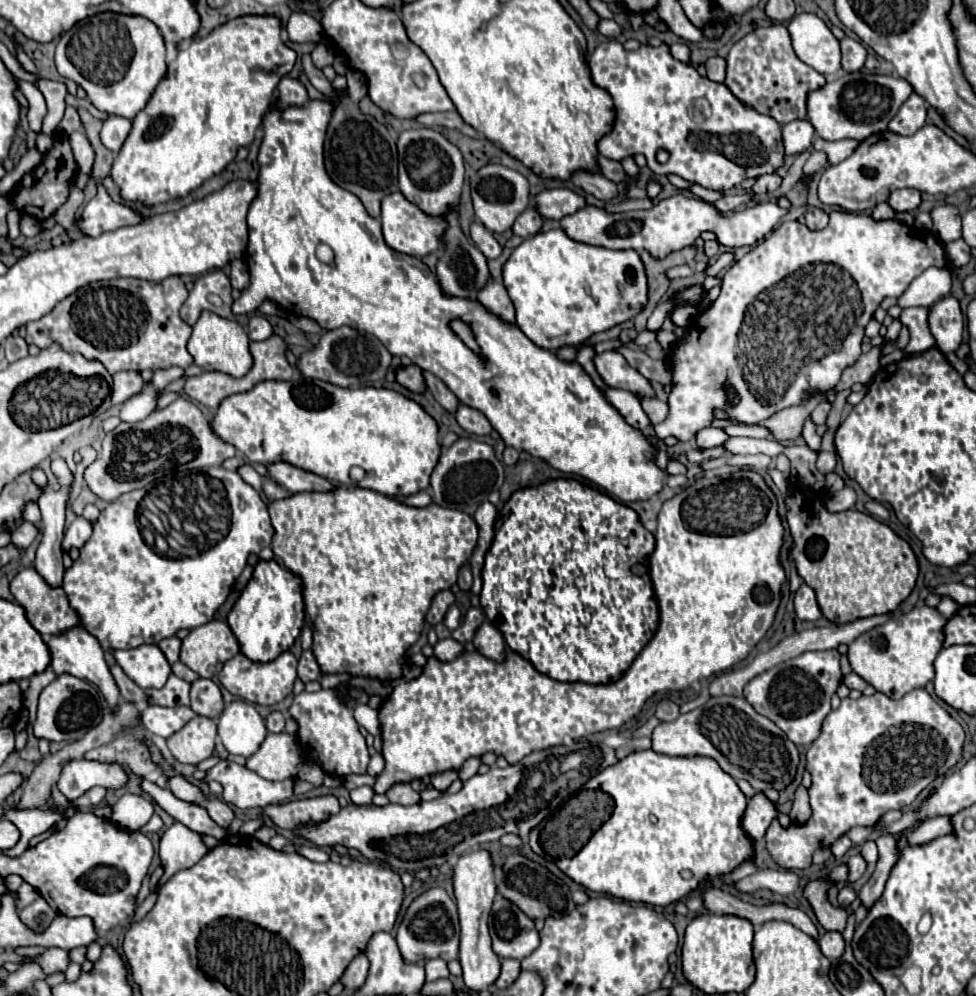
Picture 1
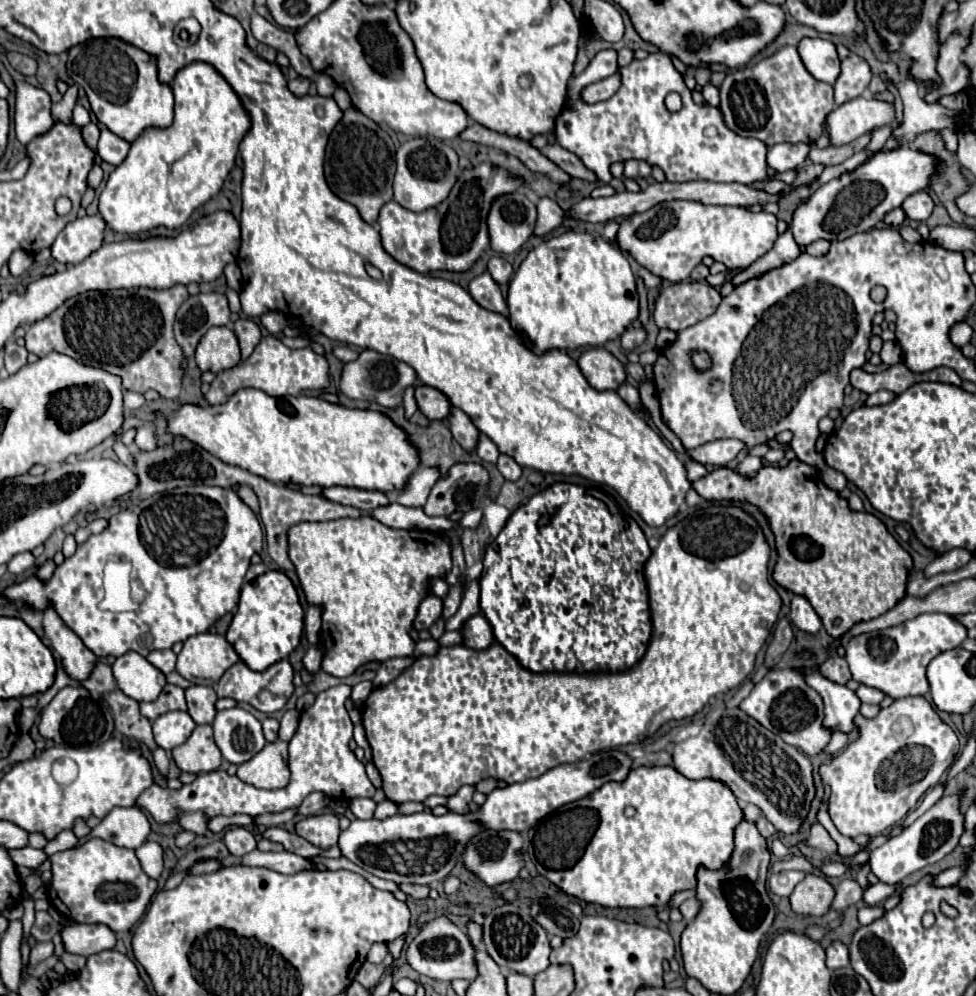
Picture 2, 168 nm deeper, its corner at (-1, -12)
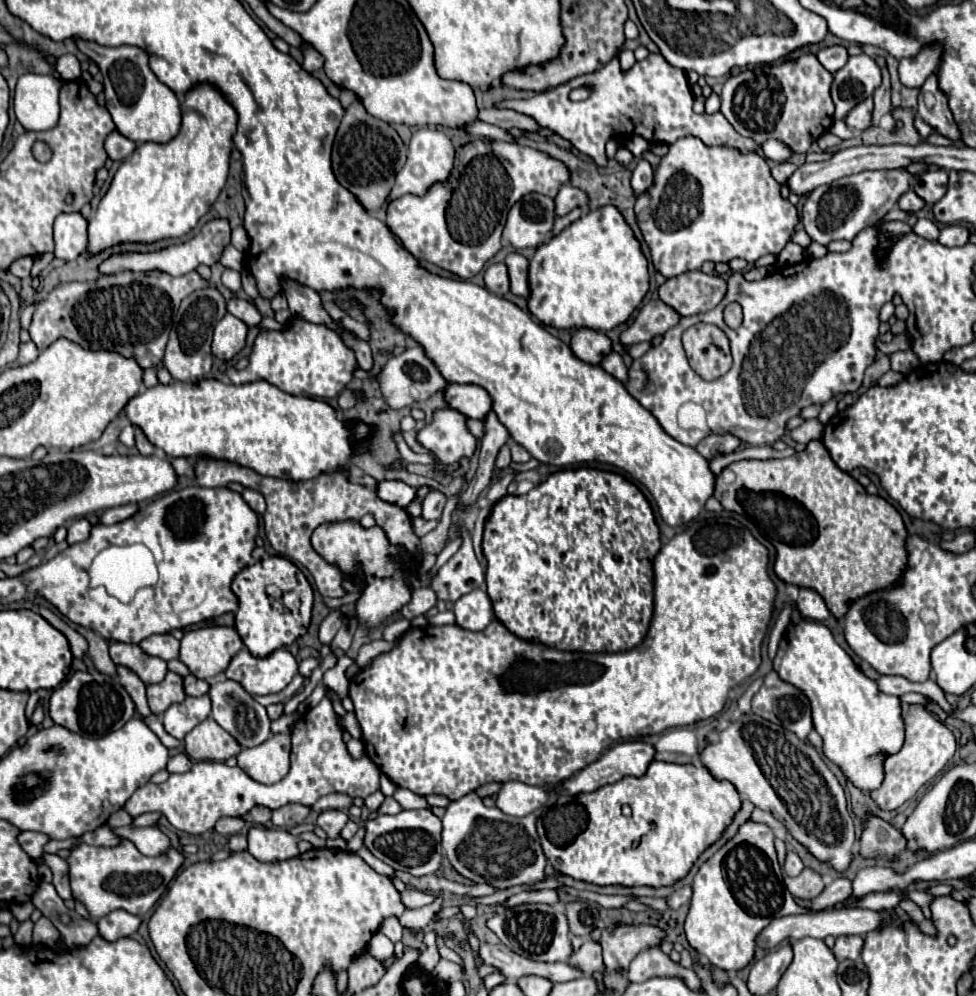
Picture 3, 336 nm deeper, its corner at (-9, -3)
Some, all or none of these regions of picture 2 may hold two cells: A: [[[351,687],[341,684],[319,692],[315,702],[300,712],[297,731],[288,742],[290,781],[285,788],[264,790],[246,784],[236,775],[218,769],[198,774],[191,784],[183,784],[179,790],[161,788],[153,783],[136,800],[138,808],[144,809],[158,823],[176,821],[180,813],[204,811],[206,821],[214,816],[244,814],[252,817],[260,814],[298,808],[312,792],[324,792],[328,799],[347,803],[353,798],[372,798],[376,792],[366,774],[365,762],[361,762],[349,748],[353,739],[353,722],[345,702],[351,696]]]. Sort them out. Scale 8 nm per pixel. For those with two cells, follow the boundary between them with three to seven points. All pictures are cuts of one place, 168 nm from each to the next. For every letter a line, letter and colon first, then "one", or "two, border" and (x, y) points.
A: one

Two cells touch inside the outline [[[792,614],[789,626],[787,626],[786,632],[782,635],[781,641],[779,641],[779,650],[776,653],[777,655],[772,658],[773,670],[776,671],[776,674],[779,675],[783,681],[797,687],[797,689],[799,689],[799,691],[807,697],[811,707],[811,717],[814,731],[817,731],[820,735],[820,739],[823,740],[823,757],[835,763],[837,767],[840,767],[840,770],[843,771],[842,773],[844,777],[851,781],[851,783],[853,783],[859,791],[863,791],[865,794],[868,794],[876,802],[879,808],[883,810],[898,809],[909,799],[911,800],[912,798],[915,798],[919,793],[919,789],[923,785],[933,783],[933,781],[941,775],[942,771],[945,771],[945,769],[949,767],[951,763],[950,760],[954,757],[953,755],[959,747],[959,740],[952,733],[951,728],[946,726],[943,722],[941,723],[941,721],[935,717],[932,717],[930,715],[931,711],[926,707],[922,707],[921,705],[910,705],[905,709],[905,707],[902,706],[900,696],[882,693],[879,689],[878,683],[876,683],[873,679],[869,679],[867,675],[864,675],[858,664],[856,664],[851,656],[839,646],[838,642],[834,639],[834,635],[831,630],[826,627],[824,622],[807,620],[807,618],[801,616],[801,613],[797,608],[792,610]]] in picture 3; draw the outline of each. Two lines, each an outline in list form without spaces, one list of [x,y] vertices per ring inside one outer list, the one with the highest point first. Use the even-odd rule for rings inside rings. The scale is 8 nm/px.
[[[797,608],[792,610],[792,614],[793,615],[791,615],[789,626],[787,626],[786,632],[784,635],[782,635],[781,641],[779,641],[779,650],[776,653],[777,655],[772,658],[773,670],[776,671],[776,674],[779,675],[783,681],[797,687],[797,689],[799,689],[799,691],[801,691],[801,693],[807,697],[811,707],[811,717],[814,731],[817,731],[817,733],[820,735],[820,739],[823,740],[823,757],[835,763],[837,767],[840,767],[840,770],[843,771],[842,773],[844,777],[851,781],[851,783],[853,783],[853,785],[855,785],[859,791],[863,791],[865,794],[868,794],[869,792],[879,790],[879,787],[881,787],[881,784],[885,780],[884,764],[887,756],[898,754],[901,747],[903,747],[903,743],[905,743],[905,707],[902,706],[900,696],[882,693],[882,691],[879,689],[878,683],[876,683],[873,679],[869,679],[867,675],[864,675],[858,664],[856,664],[851,656],[839,646],[838,642],[834,639],[834,635],[832,634],[831,630],[826,627],[824,622],[807,620],[807,618],[801,616],[801,613]]]
[[[910,705],[905,709],[905,743],[898,754],[887,756],[884,764],[885,780],[879,790],[868,793],[879,808],[898,809],[909,799],[915,798],[923,785],[933,783],[949,767],[950,760],[959,747],[959,740],[951,728],[932,717],[930,712],[921,705]]]

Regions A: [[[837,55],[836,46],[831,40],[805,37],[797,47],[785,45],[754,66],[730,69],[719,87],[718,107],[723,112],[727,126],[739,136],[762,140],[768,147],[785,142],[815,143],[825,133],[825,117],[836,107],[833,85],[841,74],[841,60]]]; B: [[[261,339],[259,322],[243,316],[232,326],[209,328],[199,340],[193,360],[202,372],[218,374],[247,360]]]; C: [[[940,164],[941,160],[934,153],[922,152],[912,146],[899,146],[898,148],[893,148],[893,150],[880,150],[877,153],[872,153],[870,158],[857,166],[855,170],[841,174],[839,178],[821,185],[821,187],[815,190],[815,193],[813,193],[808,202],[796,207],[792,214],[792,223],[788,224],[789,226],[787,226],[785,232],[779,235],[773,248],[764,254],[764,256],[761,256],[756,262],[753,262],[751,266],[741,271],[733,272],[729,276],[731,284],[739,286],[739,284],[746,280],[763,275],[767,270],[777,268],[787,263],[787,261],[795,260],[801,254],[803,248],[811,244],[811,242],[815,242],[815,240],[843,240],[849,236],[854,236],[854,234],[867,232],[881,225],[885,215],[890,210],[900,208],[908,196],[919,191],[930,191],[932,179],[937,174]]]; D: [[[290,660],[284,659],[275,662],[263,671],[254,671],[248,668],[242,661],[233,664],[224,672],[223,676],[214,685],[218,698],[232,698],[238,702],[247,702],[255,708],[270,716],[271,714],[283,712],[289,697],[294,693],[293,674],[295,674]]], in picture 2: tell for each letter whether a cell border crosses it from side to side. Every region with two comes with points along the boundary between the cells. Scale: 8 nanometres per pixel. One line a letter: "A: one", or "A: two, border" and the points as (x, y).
A: two, border (796, 47), (803, 66), (816, 79), (832, 85)
B: two, border (232, 325), (238, 343), (242, 360)
C: two, border (792, 223), (791, 233), (802, 248)
D: one

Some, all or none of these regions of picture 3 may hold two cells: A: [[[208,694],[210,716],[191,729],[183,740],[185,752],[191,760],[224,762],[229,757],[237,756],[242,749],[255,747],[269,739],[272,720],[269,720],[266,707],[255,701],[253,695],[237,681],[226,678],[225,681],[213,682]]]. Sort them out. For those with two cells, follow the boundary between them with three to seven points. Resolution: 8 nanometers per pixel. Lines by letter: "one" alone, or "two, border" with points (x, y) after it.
A: two, border (209, 716), (226, 731), (242, 748)

